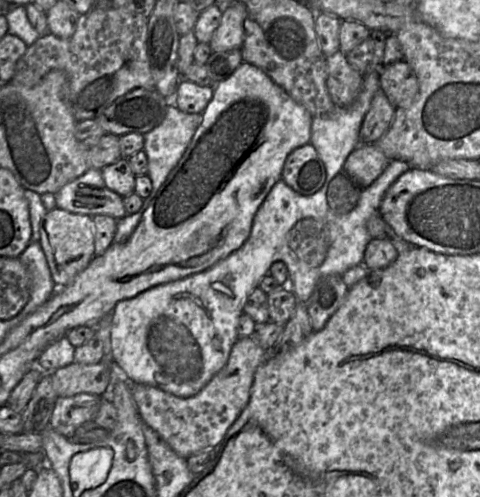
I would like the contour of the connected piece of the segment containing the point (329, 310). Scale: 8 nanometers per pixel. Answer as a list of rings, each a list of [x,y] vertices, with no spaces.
[[[327,274],[321,276],[306,302],[314,331],[322,330],[329,319],[343,305],[349,292],[348,286],[340,275]]]

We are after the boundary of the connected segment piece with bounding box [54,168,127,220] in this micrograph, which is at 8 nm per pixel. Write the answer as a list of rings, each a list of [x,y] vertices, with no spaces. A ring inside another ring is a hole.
[[[89,168],[55,194],[56,207],[74,214],[108,215],[119,220],[127,215],[123,197],[110,190],[101,170]]]

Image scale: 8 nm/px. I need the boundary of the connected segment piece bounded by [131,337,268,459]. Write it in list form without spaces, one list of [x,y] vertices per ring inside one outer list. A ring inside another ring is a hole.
[[[253,337],[238,338],[233,345],[225,366],[196,395],[181,398],[153,386],[131,383],[131,393],[135,401],[141,421],[152,428],[160,438],[180,457],[187,459],[191,455],[210,448],[218,448],[228,429],[236,421],[247,405],[258,367],[268,357]]]

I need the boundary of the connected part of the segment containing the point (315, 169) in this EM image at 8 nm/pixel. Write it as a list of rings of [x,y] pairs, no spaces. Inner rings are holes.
[[[311,143],[296,148],[287,156],[282,180],[295,192],[311,196],[322,188],[325,179],[324,163]]]

